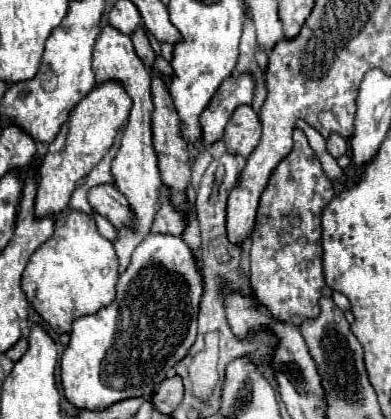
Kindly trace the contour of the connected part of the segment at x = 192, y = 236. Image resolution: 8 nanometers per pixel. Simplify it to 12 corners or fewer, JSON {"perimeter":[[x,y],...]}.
{"perimeter":[[191,215],[191,227],[183,233],[191,251],[195,251],[197,267],[199,259],[199,223]]}

